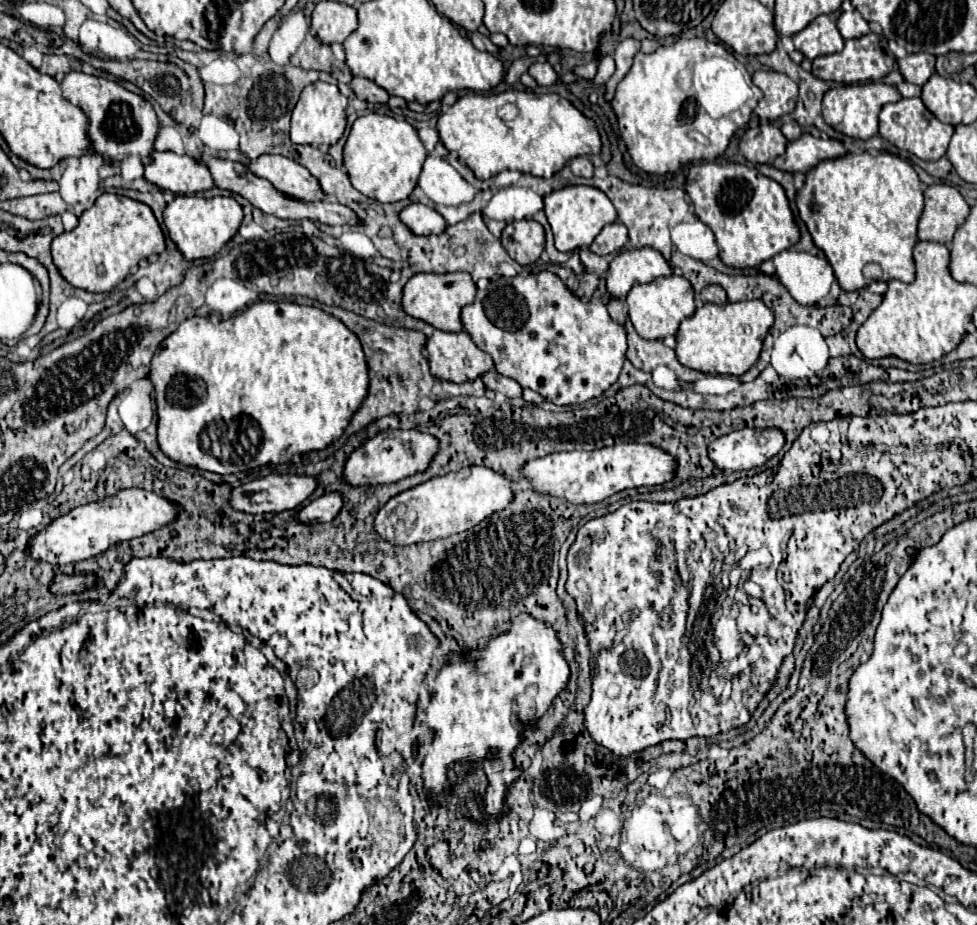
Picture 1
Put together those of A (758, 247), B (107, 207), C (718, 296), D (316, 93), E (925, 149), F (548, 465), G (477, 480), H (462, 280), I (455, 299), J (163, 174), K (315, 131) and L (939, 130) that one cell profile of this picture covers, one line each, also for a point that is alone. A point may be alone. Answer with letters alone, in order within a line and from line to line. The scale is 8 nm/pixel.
A
B
C
D K
E L
F
G
H I
J

